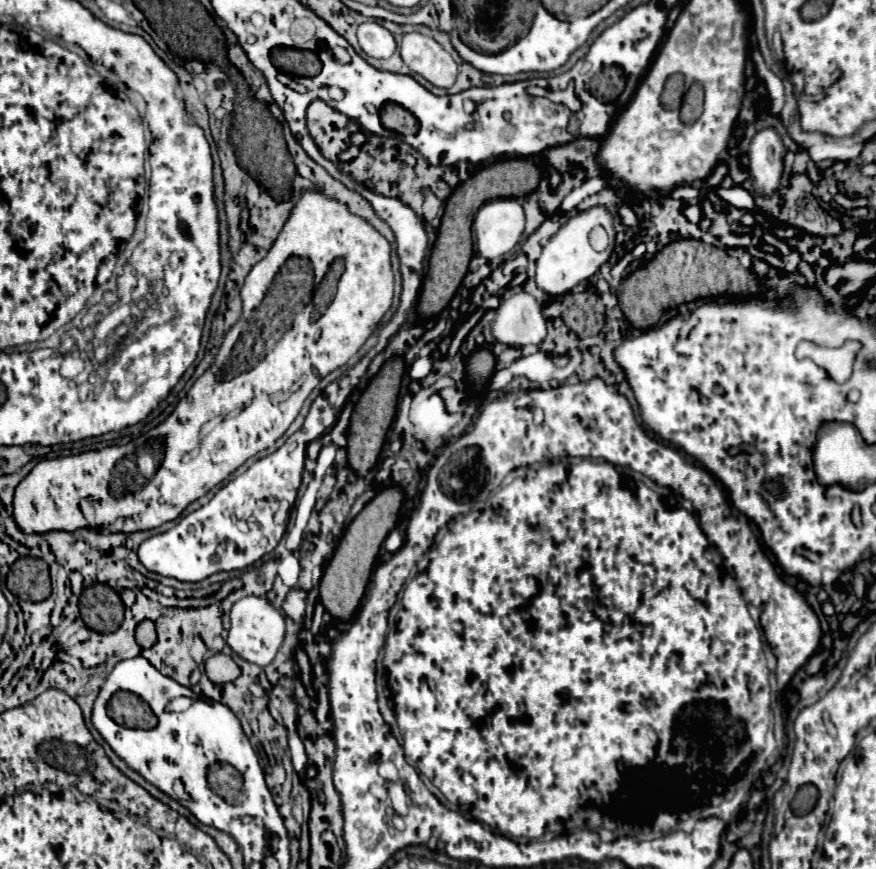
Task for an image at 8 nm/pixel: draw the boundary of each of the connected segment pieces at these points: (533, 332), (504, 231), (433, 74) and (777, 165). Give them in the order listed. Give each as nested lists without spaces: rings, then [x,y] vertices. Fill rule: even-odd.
[[[518,292],[494,310],[492,336],[506,346],[540,344],[546,338],[546,320],[540,312],[542,306],[532,294]]]
[[[514,198],[486,202],[474,216],[476,244],[484,258],[508,254],[524,232],[524,210]]]
[[[410,32],[404,34],[400,52],[404,64],[412,72],[424,76],[430,84],[450,88],[456,82],[456,62],[436,40]]]
[[[762,128],[752,138],[748,150],[748,172],[754,178],[754,188],[762,194],[774,194],[780,188],[786,148],[774,128]]]

